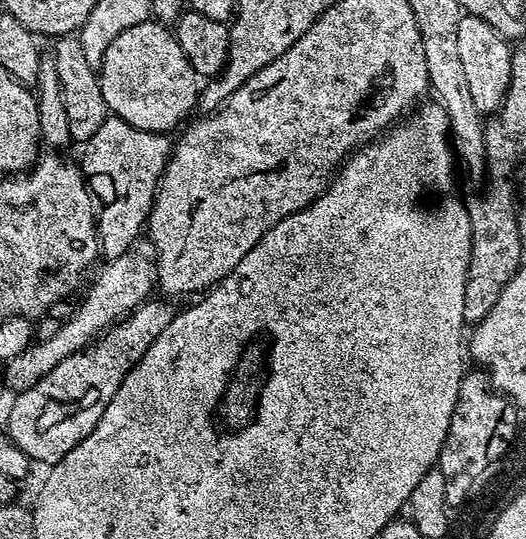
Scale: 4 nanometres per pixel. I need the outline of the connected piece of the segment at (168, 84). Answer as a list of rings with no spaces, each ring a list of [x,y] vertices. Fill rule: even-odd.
[[[154,19],[121,31],[109,43],[97,72],[108,110],[141,131],[170,134],[171,129],[178,130],[192,116],[191,108],[196,108],[199,99],[201,81],[185,59],[185,51],[181,51],[174,32]]]

